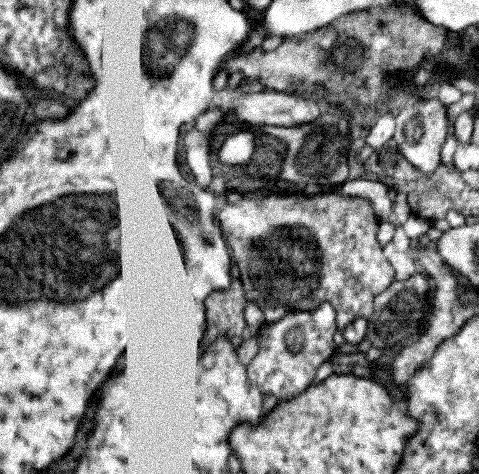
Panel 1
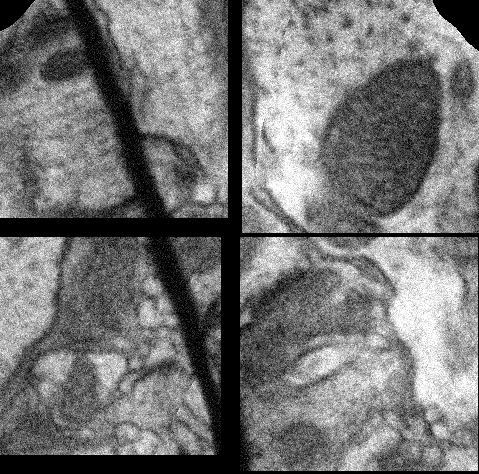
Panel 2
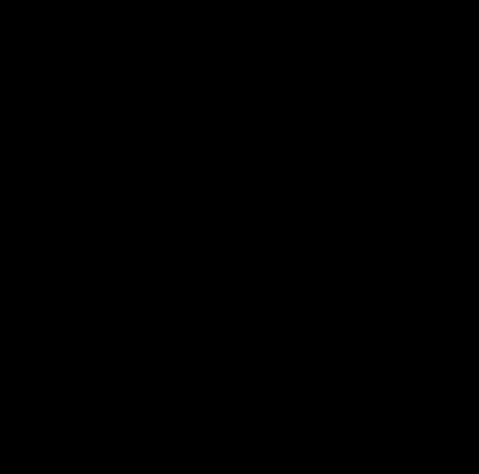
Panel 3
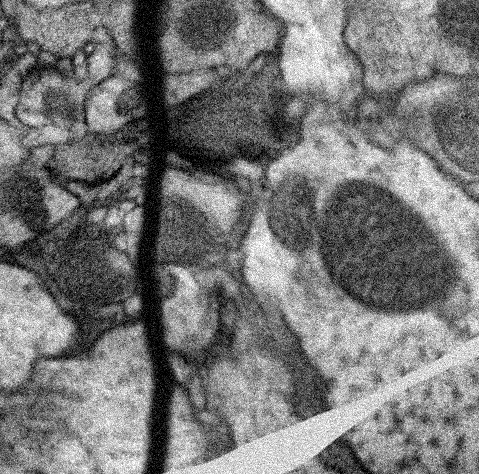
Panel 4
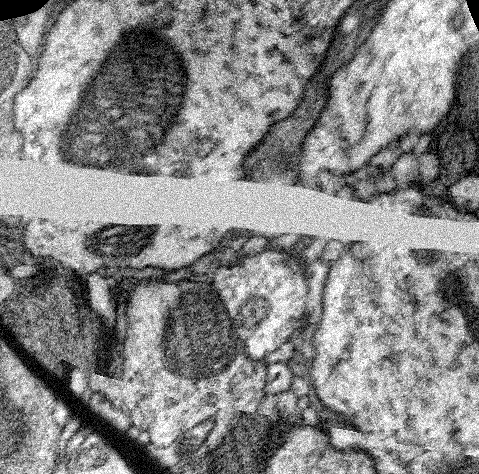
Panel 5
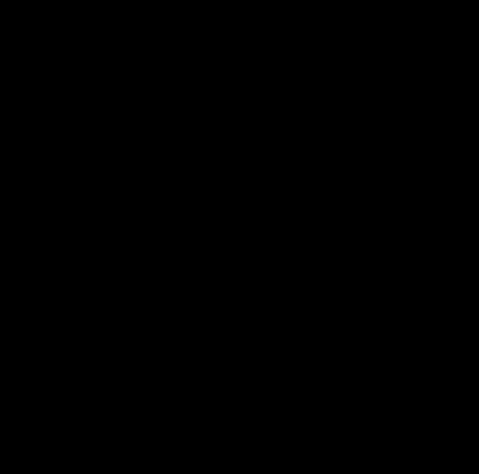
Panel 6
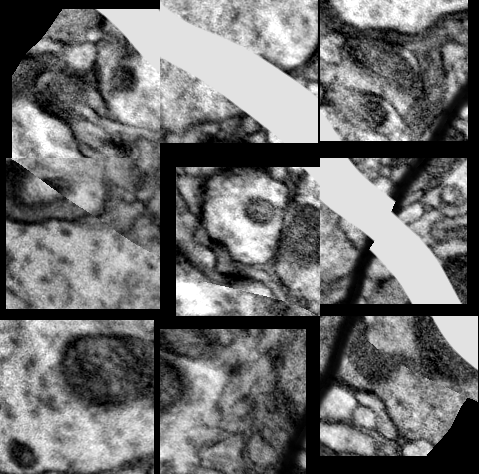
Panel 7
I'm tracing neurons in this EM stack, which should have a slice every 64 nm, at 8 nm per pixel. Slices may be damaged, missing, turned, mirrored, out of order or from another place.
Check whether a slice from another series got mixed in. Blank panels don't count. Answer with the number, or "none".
none

